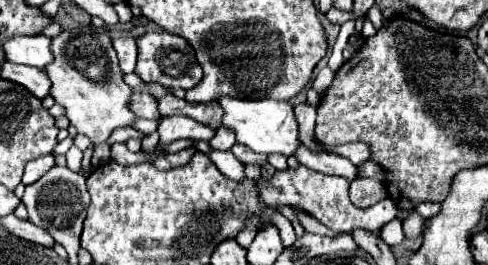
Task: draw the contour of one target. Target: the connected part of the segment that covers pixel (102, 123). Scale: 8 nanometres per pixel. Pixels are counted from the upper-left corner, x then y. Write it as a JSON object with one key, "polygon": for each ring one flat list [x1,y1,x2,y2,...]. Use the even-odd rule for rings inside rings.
{"polygon":[[77,27,75,31,65,29,51,39,51,51,53,63,43,69,53,83,49,95,57,105,65,107,67,119,79,133,87,135,93,145,99,145,109,139,113,129,133,125,137,117,127,105,133,91,121,79,117,55,105,31,83,27]]}

